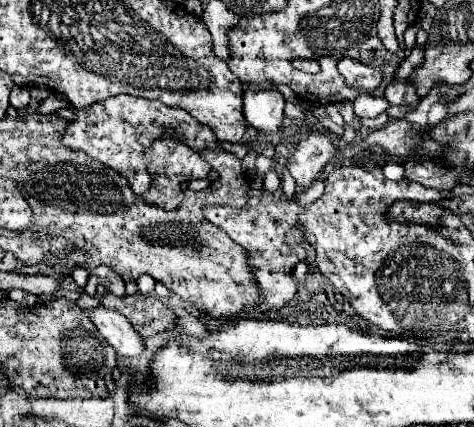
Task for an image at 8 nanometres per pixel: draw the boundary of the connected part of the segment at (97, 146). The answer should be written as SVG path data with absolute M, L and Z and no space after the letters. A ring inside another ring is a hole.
M129 94L111 96L103 102L77 110L77 118L65 130L63 144L69 148L85 150L91 158L123 174L133 192L141 195L147 192L147 188L151 188L151 174L143 162L145 152L141 152L141 144L145 148L151 146L161 136L161 132L167 130L169 126L179 136L179 140L185 142L193 150L205 150L205 148L215 150L217 148L215 134L207 126L199 124L189 112L181 112L181 108L171 108L167 104L159 104L155 100L145 100L145 98L135 98ZM205 140L211 140L211 142L205 144Z

